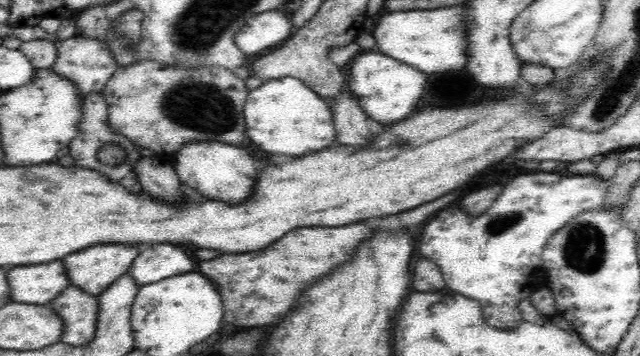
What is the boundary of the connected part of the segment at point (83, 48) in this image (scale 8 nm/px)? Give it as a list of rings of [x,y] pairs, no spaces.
[[[72,37],[63,41],[55,41],[57,56],[52,64],[52,71],[74,83],[78,95],[85,97],[93,92],[102,92],[112,74],[117,69],[117,62],[112,57],[111,50],[99,40],[93,38]]]

